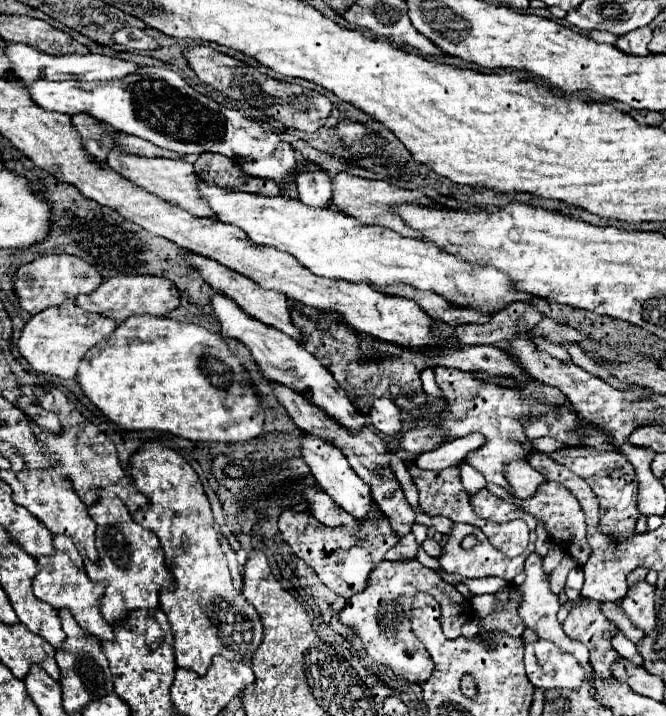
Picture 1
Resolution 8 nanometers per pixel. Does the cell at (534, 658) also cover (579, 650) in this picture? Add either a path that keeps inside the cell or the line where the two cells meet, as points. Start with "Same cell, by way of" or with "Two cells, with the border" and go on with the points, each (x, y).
Two cells, with the border (538, 638), (550, 640), (550, 642), (557, 644), (563, 651), (573, 654), (578, 659), (578, 662), (583, 667), (586, 667), (588, 670)

